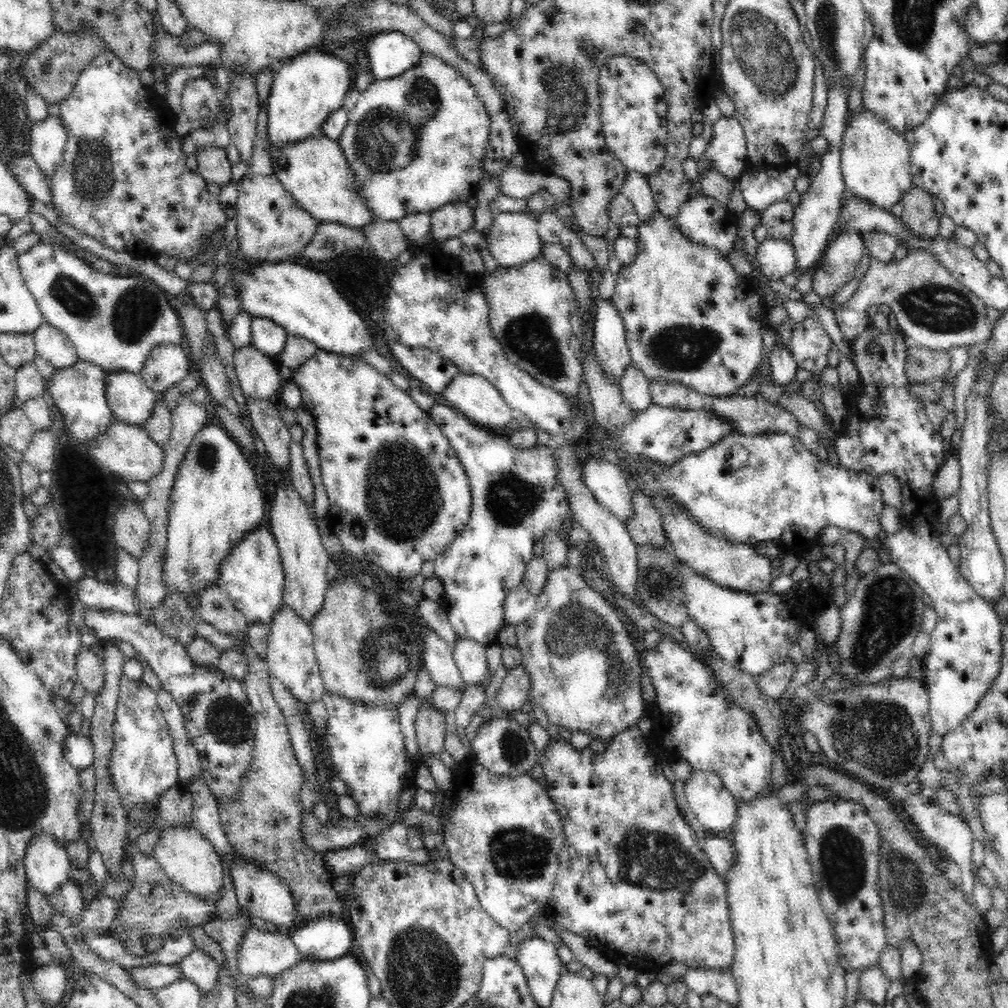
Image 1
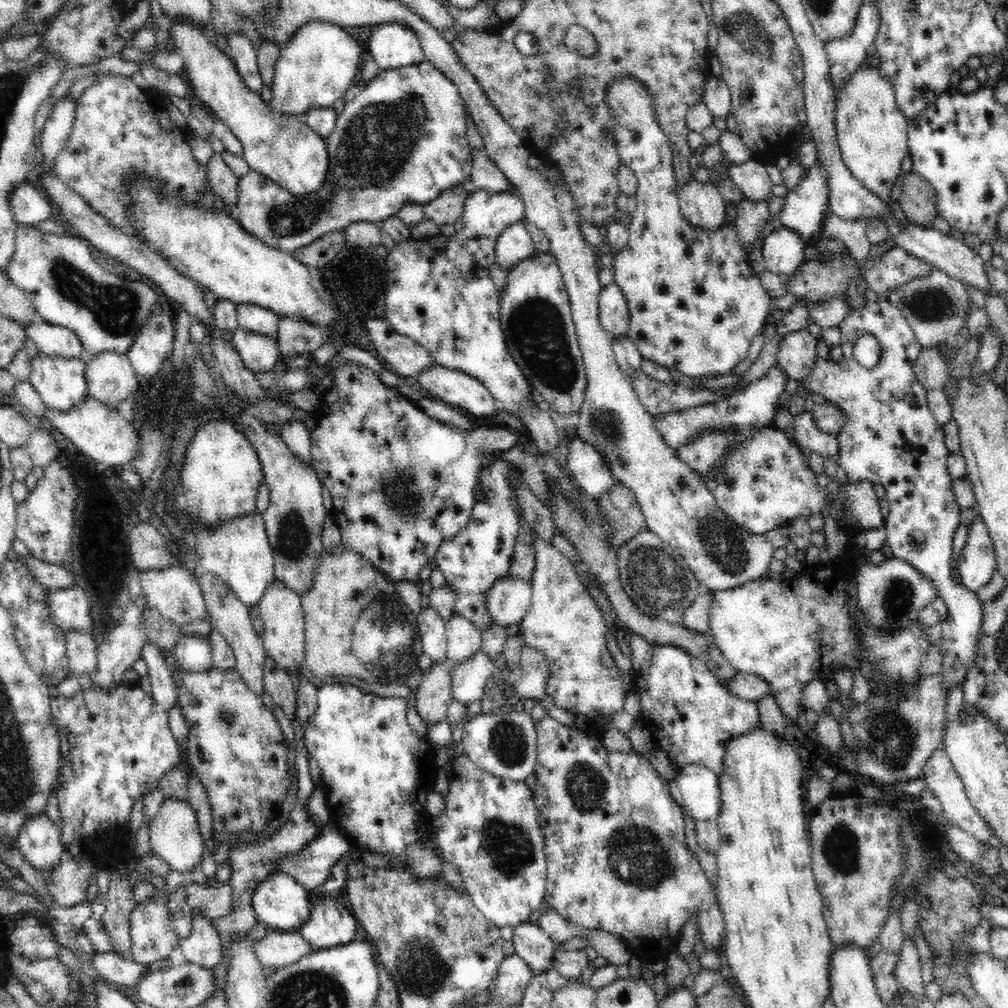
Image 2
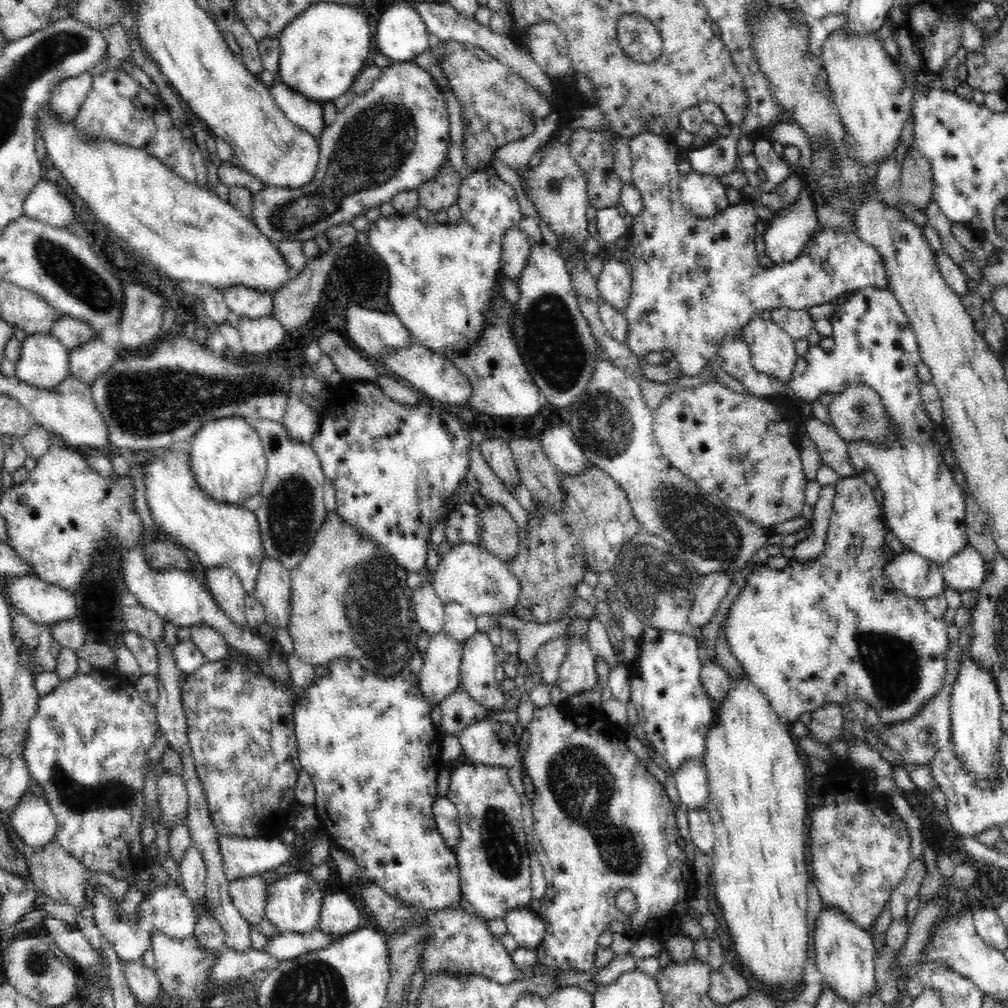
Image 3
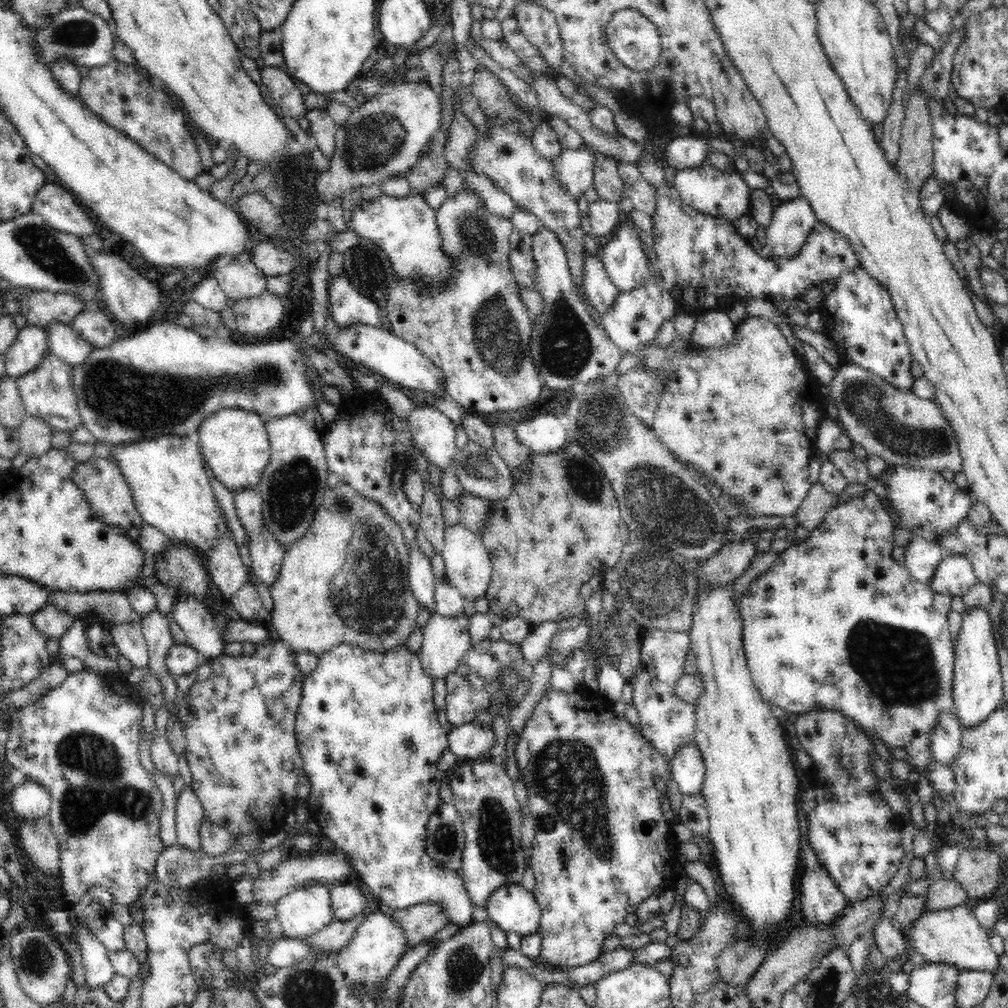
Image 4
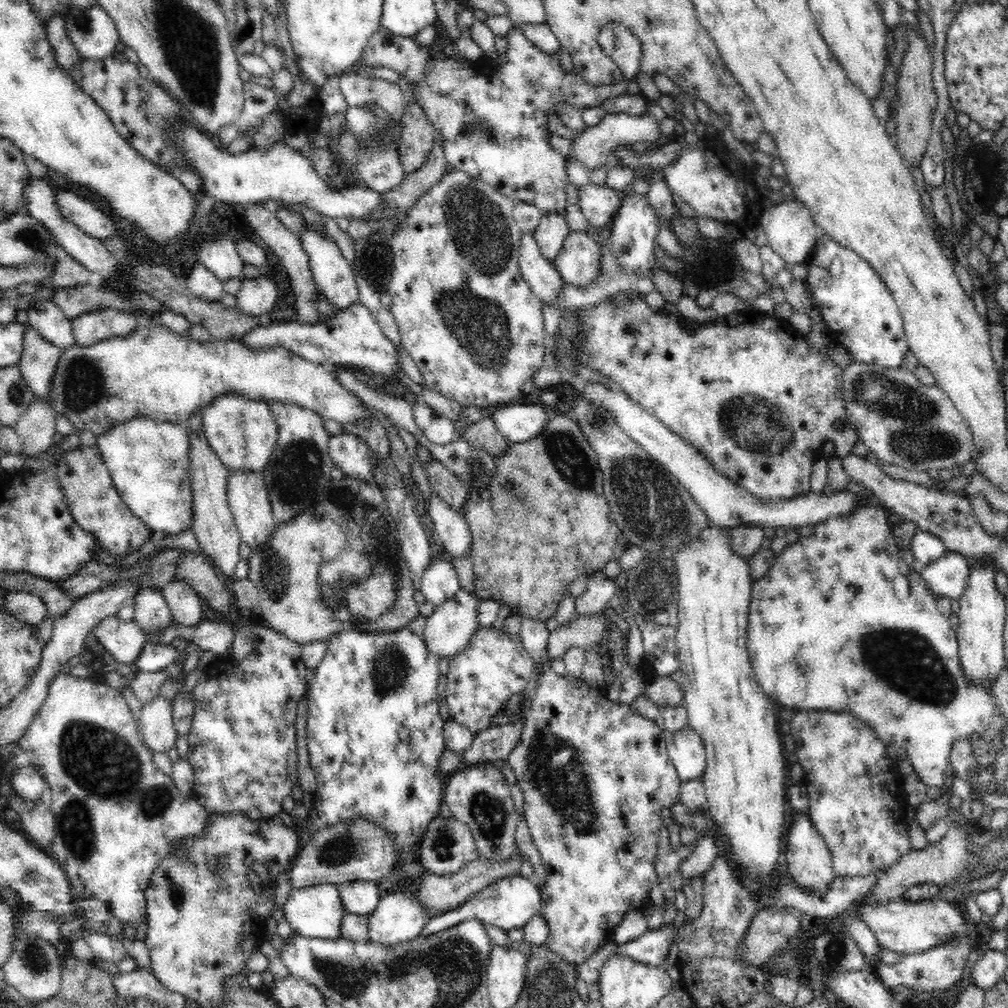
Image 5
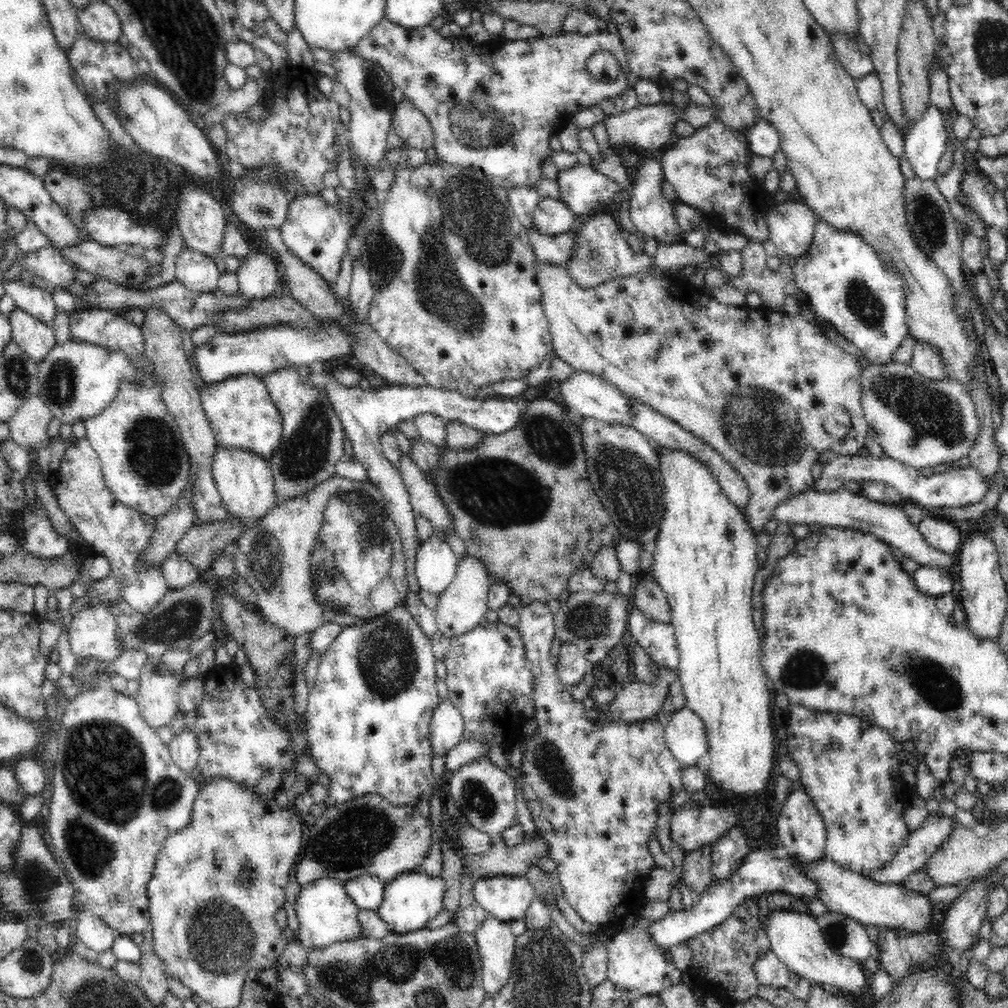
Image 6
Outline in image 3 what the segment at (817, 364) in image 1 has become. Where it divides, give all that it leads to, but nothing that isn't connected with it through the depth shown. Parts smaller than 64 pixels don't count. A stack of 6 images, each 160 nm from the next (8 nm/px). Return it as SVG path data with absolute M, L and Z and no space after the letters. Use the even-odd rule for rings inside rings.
M756 317L743 330L743 340L749 346L750 361L758 371L780 382L790 382L798 356L794 351L794 338L786 334L772 319Z

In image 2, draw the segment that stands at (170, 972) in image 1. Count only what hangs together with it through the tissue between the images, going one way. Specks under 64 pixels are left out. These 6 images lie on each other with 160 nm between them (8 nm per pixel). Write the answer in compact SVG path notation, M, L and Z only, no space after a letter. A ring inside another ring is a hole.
M96 951L91 954L91 965L99 974L99 978L107 984L119 987L125 985L133 987L141 976L149 971L148 965L138 964L134 959L123 958L114 951L100 953Z

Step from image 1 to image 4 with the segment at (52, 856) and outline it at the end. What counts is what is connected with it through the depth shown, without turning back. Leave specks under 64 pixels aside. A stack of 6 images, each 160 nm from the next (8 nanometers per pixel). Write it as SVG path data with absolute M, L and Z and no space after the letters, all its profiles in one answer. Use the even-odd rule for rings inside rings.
M22 778L22 782L14 787L11 805L20 820L32 821L42 817L48 818L51 807L51 796L48 789L38 782Z

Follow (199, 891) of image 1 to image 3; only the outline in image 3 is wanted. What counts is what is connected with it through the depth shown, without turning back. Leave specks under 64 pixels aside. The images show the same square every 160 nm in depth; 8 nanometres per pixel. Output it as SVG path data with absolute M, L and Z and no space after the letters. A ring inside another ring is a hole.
M162 772L156 780L157 800L162 806L162 824L174 822L180 824L186 816L186 802L189 796L186 790L186 783L180 774Z

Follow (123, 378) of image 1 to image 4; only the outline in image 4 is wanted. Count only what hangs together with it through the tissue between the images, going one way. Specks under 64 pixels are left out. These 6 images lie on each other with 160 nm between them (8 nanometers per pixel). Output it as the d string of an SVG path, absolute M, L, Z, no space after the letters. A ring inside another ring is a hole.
M52 321L44 329L51 352L71 367L82 365L87 360L91 350L94 349L94 346L88 341L84 341L78 336L70 324Z

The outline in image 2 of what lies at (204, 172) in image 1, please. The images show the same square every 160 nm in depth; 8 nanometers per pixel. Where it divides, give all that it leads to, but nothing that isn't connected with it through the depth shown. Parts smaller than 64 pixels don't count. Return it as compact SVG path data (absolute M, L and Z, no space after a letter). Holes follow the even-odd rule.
M214 154L205 166L208 172L209 184L216 195L222 197L226 206L230 206L232 217L238 216L237 191L239 190L239 179L232 173L230 167L224 163L221 155Z

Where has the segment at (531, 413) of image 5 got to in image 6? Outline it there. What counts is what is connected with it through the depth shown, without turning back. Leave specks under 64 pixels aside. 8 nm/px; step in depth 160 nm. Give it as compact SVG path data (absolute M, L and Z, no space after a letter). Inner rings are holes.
M305 369L305 381L312 385L312 389L318 389L324 393L324 397L330 401L332 409L336 411L336 417L340 419L347 438L350 438L354 446L355 456L365 467L371 483L376 488L382 488L382 495L386 500L386 509L390 510L392 522L398 526L398 534L402 536L402 545L406 550L414 550L421 546L416 538L416 526L414 526L414 512L410 506L409 492L406 492L404 481L400 472L394 468L394 462L390 461L382 452L381 437L391 430L394 424L403 420L414 418L417 414L429 412L441 416L446 421L458 421L470 426L482 434L504 434L519 425L522 408L514 400L478 399L478 397L464 397L462 393L448 389L439 389L434 386L424 385L412 387L410 385L391 383L380 389L366 389L361 387L348 388L342 386L332 373L326 371L310 373Z

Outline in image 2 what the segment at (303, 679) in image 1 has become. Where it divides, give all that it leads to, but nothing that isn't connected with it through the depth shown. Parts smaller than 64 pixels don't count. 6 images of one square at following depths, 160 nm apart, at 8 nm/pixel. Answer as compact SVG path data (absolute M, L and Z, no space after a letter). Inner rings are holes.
M276 578L271 585L267 586L266 593L263 594L258 604L258 610L264 623L264 636L261 638L263 648L267 655L273 659L274 665L281 670L284 668L285 672L300 672L298 664L302 664L302 662L306 664L306 657L304 657L304 650L306 650L304 630L306 630L306 626L301 597Z

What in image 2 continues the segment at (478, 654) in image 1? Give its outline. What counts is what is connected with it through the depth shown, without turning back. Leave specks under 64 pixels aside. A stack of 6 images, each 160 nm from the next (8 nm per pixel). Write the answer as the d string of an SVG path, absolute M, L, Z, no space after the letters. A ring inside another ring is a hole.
M452 612L447 620L447 659L453 666L468 662L481 649L482 634L468 619Z

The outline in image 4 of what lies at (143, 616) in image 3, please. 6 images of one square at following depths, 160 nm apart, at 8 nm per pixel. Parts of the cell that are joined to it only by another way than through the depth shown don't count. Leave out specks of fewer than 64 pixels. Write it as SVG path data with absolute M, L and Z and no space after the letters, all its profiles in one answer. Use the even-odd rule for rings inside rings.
M53 589L49 604L74 618L88 613L111 621L112 624L139 623L143 615L134 612L127 594L118 591L62 591Z

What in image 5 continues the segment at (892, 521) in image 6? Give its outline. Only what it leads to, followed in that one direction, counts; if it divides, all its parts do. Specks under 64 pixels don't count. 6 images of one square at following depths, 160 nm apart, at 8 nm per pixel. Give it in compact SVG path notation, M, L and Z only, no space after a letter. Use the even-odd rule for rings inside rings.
M585 382L580 388L580 392L584 398L588 399L588 402L615 414L616 424L622 428L622 431L688 489L692 498L700 505L714 525L727 529L748 524L758 525L762 528L776 529L784 526L786 529L798 529L806 524L816 525L824 522L825 519L849 514L850 511L856 510L860 506L858 497L849 490L834 491L833 493L810 491L799 497L791 498L791 500L765 501L750 494L745 488L736 486L736 483L720 474L696 448L689 445L678 434L672 433L667 426L656 420L640 403L632 400L618 387L604 386L600 382Z

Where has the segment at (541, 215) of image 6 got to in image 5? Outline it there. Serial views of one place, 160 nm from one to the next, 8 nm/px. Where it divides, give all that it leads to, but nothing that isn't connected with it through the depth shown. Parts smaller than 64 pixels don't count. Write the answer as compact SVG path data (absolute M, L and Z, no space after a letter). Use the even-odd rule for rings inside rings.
M544 214L540 218L540 224L533 233L533 237L542 255L552 265L555 264L555 258L559 256L564 239L570 232L567 220L561 218L560 214Z

